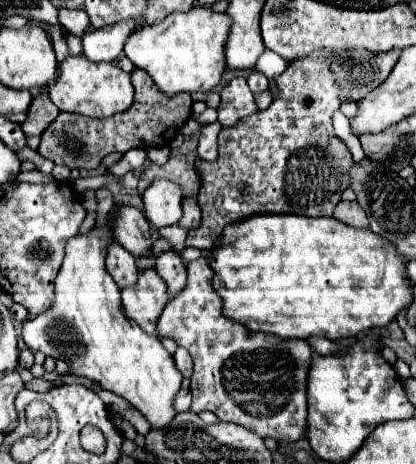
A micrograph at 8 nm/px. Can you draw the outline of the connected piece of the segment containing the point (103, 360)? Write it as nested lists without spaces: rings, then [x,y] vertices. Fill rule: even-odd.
[[[106,226],[102,230],[92,228],[88,234],[78,234],[72,238],[72,242],[66,244],[66,256],[64,256],[62,268],[56,278],[54,304],[44,314],[40,314],[36,318],[28,318],[24,322],[22,338],[32,352],[40,350],[46,356],[64,360],[72,374],[96,380],[98,384],[102,384],[102,388],[124,396],[132,406],[136,406],[146,416],[150,426],[164,428],[166,424],[172,422],[172,418],[176,414],[176,410],[172,408],[172,402],[174,402],[176,392],[182,386],[182,374],[176,370],[174,358],[162,346],[160,338],[146,334],[136,322],[132,322],[124,314],[122,302],[120,302],[120,288],[116,286],[114,278],[108,274],[108,270],[104,266],[108,240],[112,240],[112,232]]]

